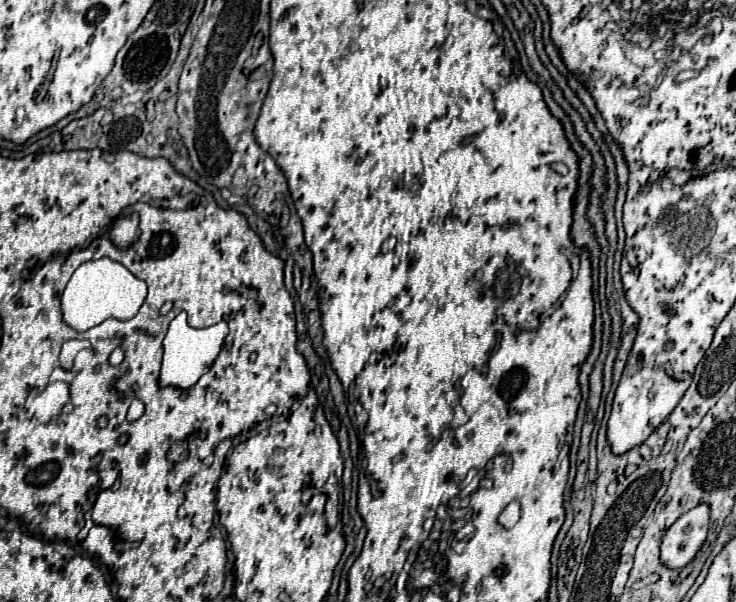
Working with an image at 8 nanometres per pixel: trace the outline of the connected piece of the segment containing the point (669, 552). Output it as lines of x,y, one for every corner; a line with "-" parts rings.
698,504
696,508
682,514
666,530
662,538
660,544
662,562
670,568
686,566
708,536
708,520
710,520
710,508
706,504

